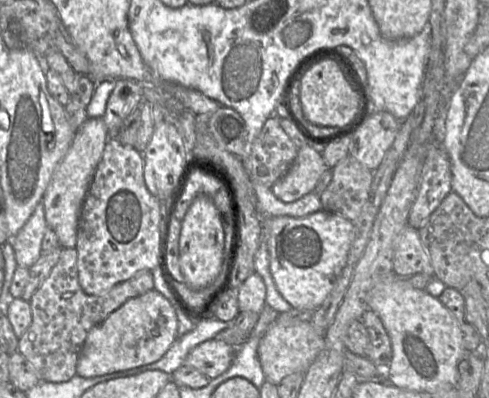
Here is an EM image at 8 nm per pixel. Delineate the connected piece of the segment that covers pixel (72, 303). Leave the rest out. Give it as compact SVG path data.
M63 248L58 262L29 301L32 322L22 337L19 338L18 351L32 364L40 381L69 381L77 374L77 360L90 329L103 322L110 313L122 306L128 299L140 296L152 289L154 289L154 282L151 271L140 271L101 295L87 295L78 281L76 248Z

